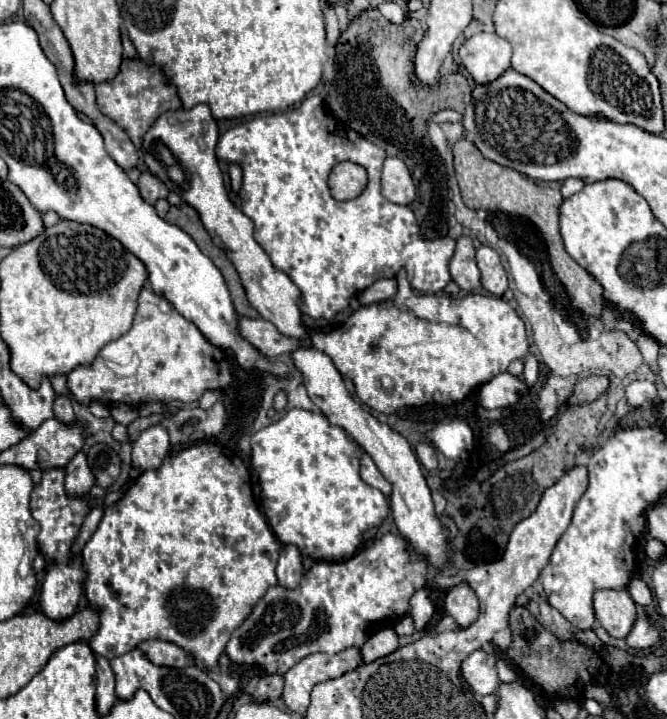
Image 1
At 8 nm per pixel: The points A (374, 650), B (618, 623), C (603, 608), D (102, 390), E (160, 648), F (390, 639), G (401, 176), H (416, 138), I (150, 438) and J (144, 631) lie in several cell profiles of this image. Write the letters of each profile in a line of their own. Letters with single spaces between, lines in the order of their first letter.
A F
B C
D
E
G
H
I
J

